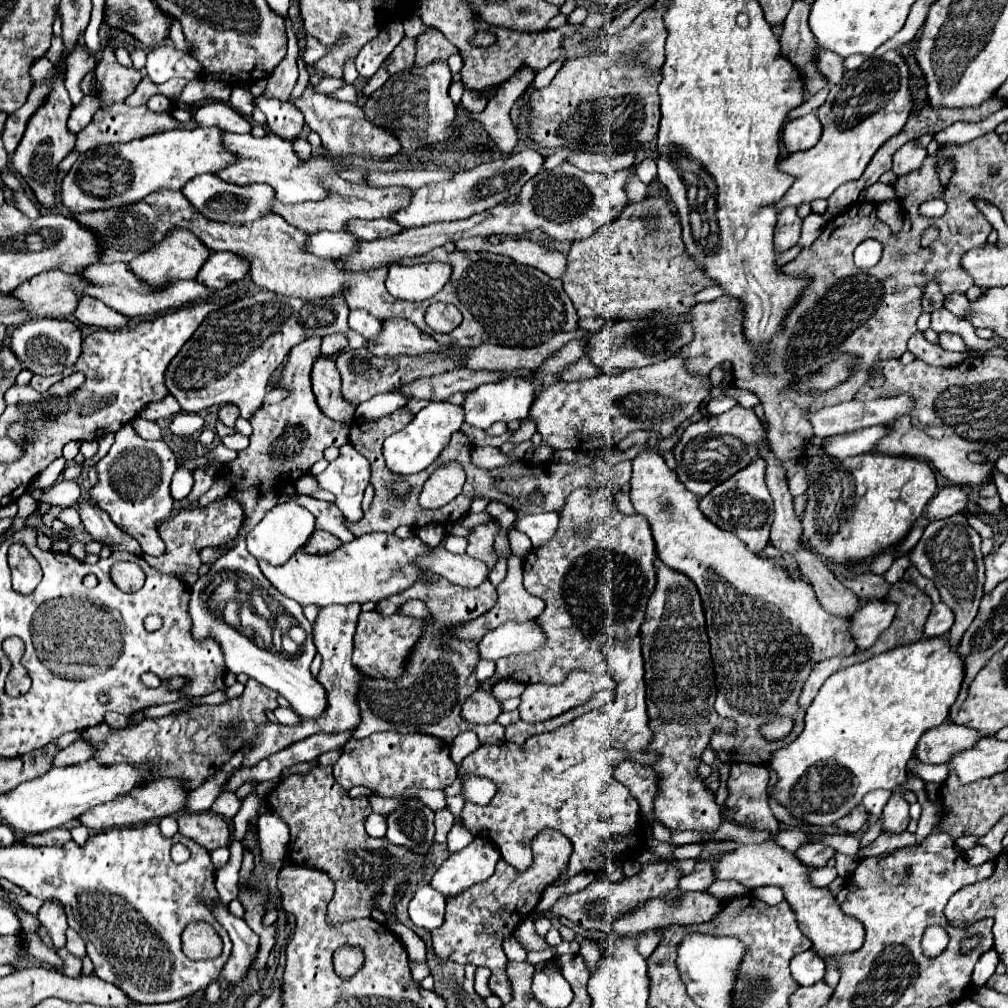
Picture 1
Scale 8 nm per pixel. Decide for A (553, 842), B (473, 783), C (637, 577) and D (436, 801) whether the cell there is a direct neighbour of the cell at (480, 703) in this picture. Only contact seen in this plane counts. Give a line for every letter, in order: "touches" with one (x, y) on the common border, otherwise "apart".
A: apart
B: apart
C: touches (484, 691)
D: apart

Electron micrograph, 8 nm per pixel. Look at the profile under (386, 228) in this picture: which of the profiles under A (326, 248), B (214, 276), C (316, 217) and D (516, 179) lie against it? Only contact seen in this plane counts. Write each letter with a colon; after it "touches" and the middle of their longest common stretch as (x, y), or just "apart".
A: touches (355, 235)
B: apart
C: touches (365, 219)
D: touches (398, 223)

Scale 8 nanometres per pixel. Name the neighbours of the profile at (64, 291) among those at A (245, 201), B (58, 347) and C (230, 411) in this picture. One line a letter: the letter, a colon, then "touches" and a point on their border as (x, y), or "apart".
A: apart
B: touches (51, 317)
C: apart

